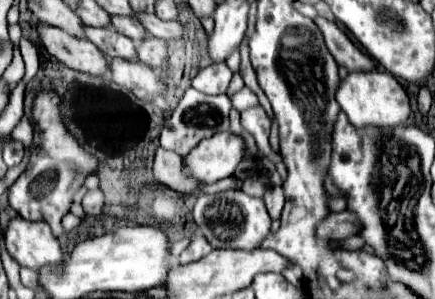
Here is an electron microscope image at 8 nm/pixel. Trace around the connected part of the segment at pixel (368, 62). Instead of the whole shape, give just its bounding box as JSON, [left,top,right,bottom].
[315,17,375,73]

